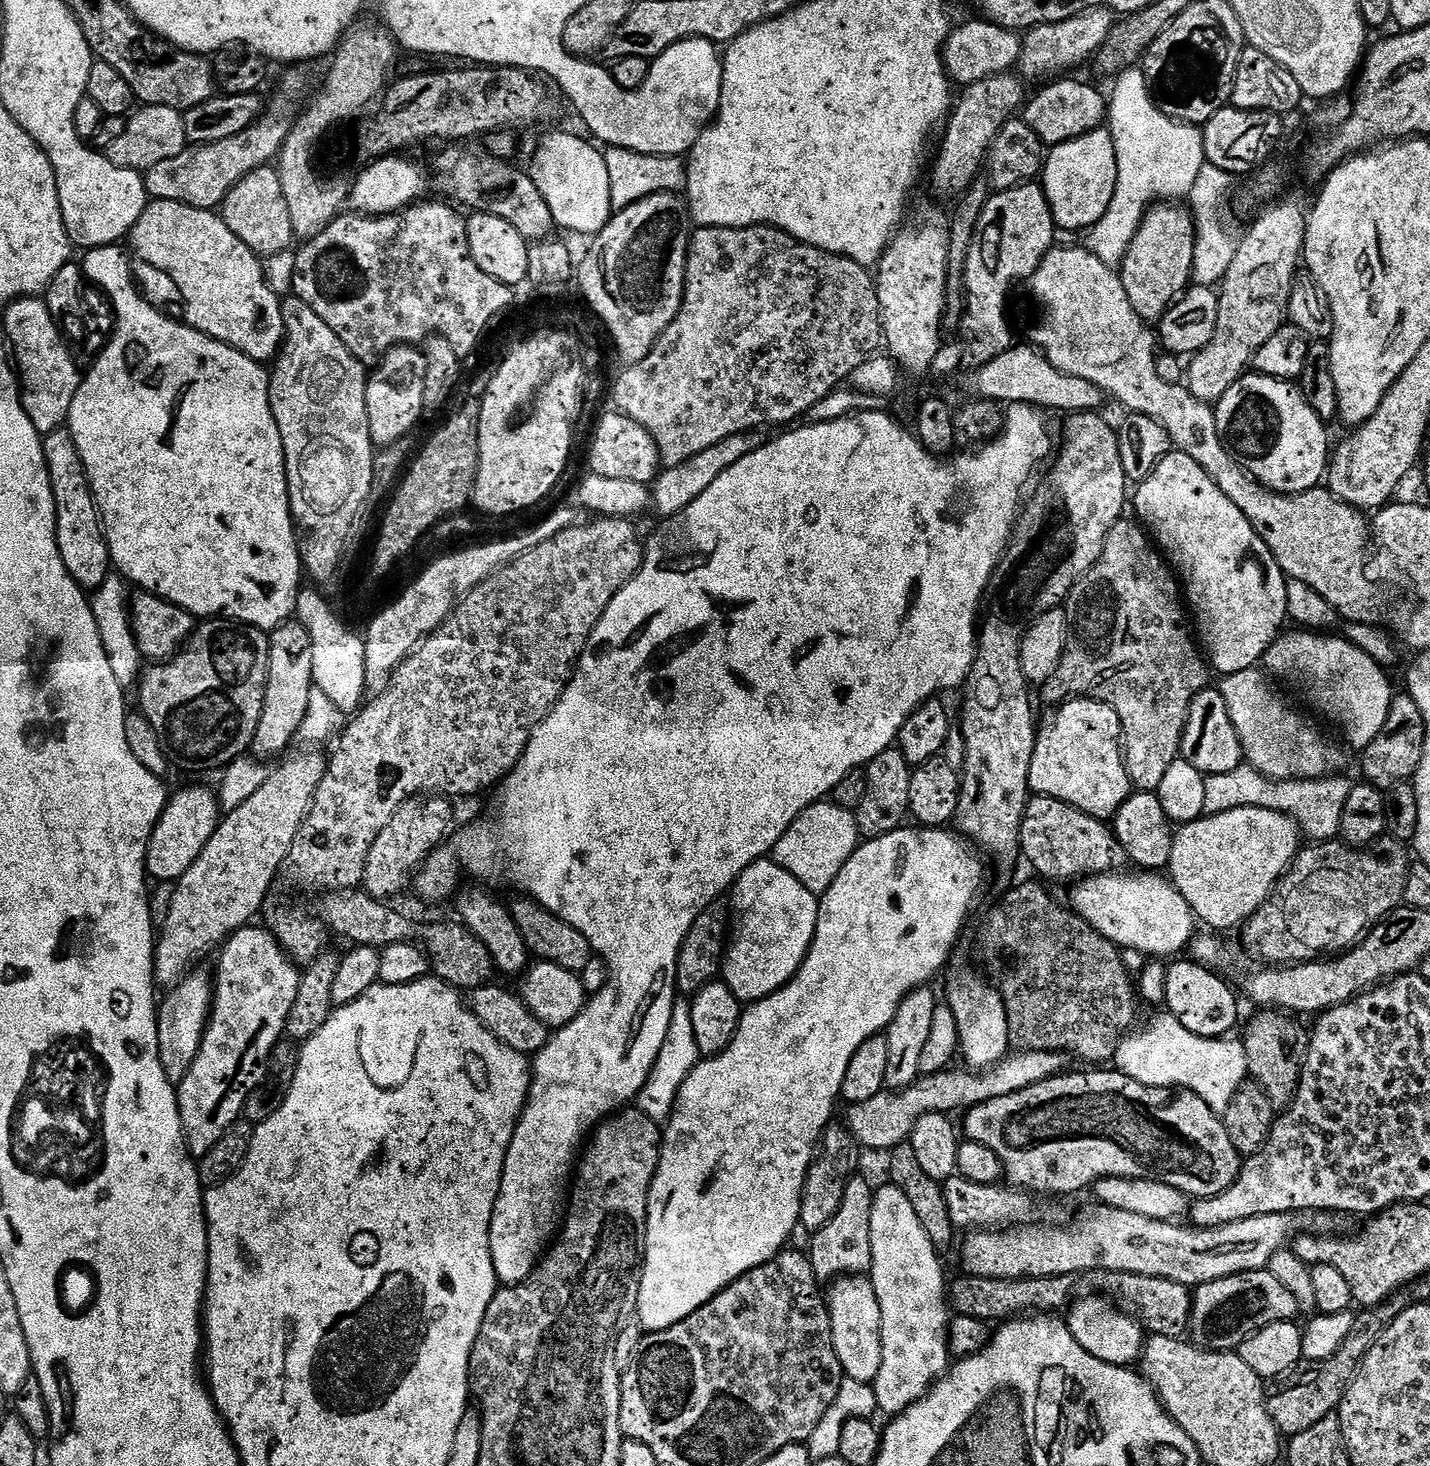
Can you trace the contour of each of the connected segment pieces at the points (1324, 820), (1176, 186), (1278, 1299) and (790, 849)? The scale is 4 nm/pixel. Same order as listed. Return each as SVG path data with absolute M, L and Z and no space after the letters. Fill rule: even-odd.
M1241 766L1230 774L1218 774L1206 779L1205 816L1222 814L1235 808L1265 808L1281 812L1295 820L1297 828L1312 842L1328 842L1340 835L1342 806L1346 806L1349 781L1341 778L1323 780L1271 780L1253 768Z
M1116 82L1112 88L1112 96L1110 92L1110 99L1106 104L1106 127L1111 132L1114 138L1114 154L1118 158L1118 182L1114 186L1114 198L1110 198L1110 207L1107 208L1106 214L1102 214L1102 218L1094 225L1093 228L1087 229L1086 247L1091 251L1095 258L1102 258L1102 262L1106 262L1106 266L1119 269L1121 263L1126 258L1127 251L1130 250L1130 244L1134 242L1134 236L1138 234L1140 229L1140 223L1144 220L1148 214L1148 209L1153 207L1157 202L1180 202L1185 198L1188 198L1194 187L1194 182L1198 179L1198 172L1202 169L1202 166L1206 162L1204 159L1204 134L1203 131L1197 125L1183 124L1180 120L1172 120L1166 114L1162 114L1162 110L1152 100L1152 95L1148 87L1142 82L1136 82L1136 84L1120 84L1124 82Z
M1266 1270L1243 1272L1199 1285L1192 1294L1192 1317L1188 1323L1191 1343L1210 1352L1239 1349L1247 1336L1274 1322L1295 1321L1301 1315L1298 1298Z
M821 802L811 804L806 810L802 810L802 814L798 814L790 830L786 830L782 838L778 838L770 856L778 866L782 866L782 870L794 874L794 878L798 878L798 882L802 882L806 890L819 898L826 890L830 890L834 878L838 878L842 866L846 866L861 843L855 811L843 809L833 802Z

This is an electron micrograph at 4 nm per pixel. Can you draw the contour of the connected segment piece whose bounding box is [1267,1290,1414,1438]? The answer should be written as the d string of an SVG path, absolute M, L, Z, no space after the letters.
M1401 1290L1394 1296L1388 1297L1375 1308L1364 1308L1355 1313L1356 1321L1342 1346L1333 1356L1325 1360L1310 1360L1301 1362L1275 1385L1276 1388L1267 1393L1268 1413L1274 1426L1285 1437L1291 1438L1302 1434L1302 1430L1310 1430L1322 1418L1333 1415L1339 1409L1346 1390L1352 1385L1352 1380L1360 1365L1364 1363L1364 1355L1374 1346L1374 1342L1382 1335L1384 1329L1398 1314L1402 1314L1412 1303L1414 1296L1411 1291Z

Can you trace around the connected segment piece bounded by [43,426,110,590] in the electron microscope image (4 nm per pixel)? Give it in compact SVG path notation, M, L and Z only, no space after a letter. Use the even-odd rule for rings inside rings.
M67 427L53 430L43 437L43 441L44 457L52 479L52 493L56 499L56 541L60 557L76 584L85 590L94 590L102 586L110 574L108 541L104 538L96 497L92 495L92 486L84 473L78 446L74 446L74 438Z

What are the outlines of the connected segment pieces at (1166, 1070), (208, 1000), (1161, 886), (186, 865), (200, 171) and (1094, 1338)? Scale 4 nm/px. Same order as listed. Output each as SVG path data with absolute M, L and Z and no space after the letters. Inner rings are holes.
M1163 1014L1153 1024L1148 1024L1144 1032L1139 1030L1121 1040L1114 1057L1115 1071L1134 1078L1146 1086L1159 1088L1189 1088L1218 1114L1224 1113L1230 1106L1230 1098L1249 1079L1248 1063L1243 1039L1236 1038L1202 1038L1190 1034L1170 1014Z
M189 971L188 975L163 997L158 1008L158 1046L162 1070L174 1086L180 1085L182 1078L190 1070L194 1058L200 1049L204 1032L208 1028L208 1017L212 1014L214 984L204 972Z
M1144 870L1134 874L1107 873L1103 876L1085 877L1075 885L1076 890L1070 894L1069 907L1089 922L1108 941L1114 942L1116 947L1127 951L1148 954L1150 958L1164 958L1160 956L1179 955L1189 947L1192 937L1196 934L1196 919L1189 908L1189 904L1182 894L1176 890L1171 881L1161 873Z
M192 786L169 797L168 805L152 831L148 844L147 873L160 882L175 882L193 865L213 837L222 818L219 799L204 786Z
M292 66L285 71L288 73L284 76L280 97L267 107L255 124L242 130L242 134L222 138L222 142L189 146L182 154L166 158L166 162L158 162L158 166L147 169L143 177L144 189L149 197L152 200L182 202L195 208L219 209L235 184L242 182L242 178L254 170L271 165L284 149L286 138L298 116L294 100L302 99L308 92L308 76L304 70L303 67Z
M1081 1295L1071 1305L1066 1316L1070 1334L1074 1334L1078 1346L1082 1346L1082 1350L1086 1350L1086 1354L1094 1354L1094 1358L1098 1358L1102 1362L1121 1366L1135 1365L1139 1361L1146 1343L1144 1325L1136 1319L1133 1313L1113 1303L1107 1295L1095 1295L1084 1297Z

